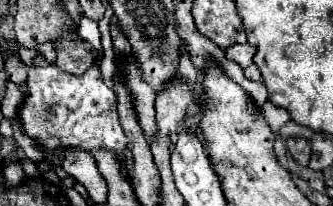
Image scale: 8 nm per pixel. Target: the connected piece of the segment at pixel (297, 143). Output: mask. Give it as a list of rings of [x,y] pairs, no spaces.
[[[288,138],[288,150],[302,166],[308,166],[308,162],[310,162],[310,142],[306,138]]]

